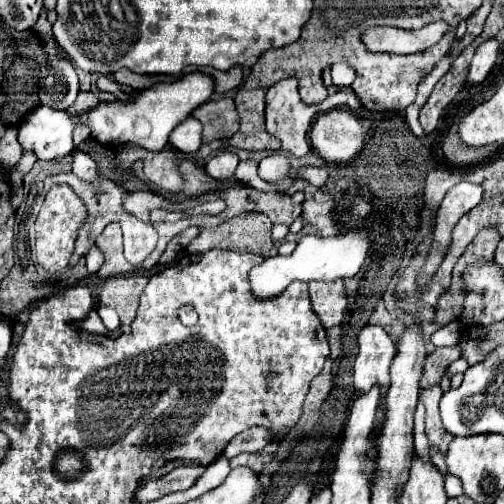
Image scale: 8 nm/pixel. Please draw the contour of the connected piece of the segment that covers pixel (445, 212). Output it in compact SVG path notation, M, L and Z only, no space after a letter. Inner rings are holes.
M459 182L453 188L449 188L435 216L435 236L433 236L435 242L429 256L429 264L419 274L419 282L417 282L419 288L423 288L429 282L429 278L435 272L435 266L439 266L439 262L443 260L447 244L451 242L451 230L457 224L457 220L473 206L477 206L481 198L483 198L483 188L469 182Z

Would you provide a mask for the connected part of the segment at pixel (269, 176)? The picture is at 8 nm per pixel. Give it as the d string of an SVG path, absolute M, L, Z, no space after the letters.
M271 154L259 162L259 176L265 182L279 182L285 176L289 176L289 172L291 172L289 158L283 154Z

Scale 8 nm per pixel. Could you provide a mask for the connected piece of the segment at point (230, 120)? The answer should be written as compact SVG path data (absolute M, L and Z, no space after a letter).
M233 98L209 100L205 106L199 106L193 116L203 124L203 142L229 138L239 130L239 114Z

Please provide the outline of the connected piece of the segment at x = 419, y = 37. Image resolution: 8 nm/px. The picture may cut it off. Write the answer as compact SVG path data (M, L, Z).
M433 22L419 30L401 30L401 28L369 28L363 34L363 42L371 52L395 52L395 54L413 54L427 50L437 44L439 38L447 32L445 22Z

